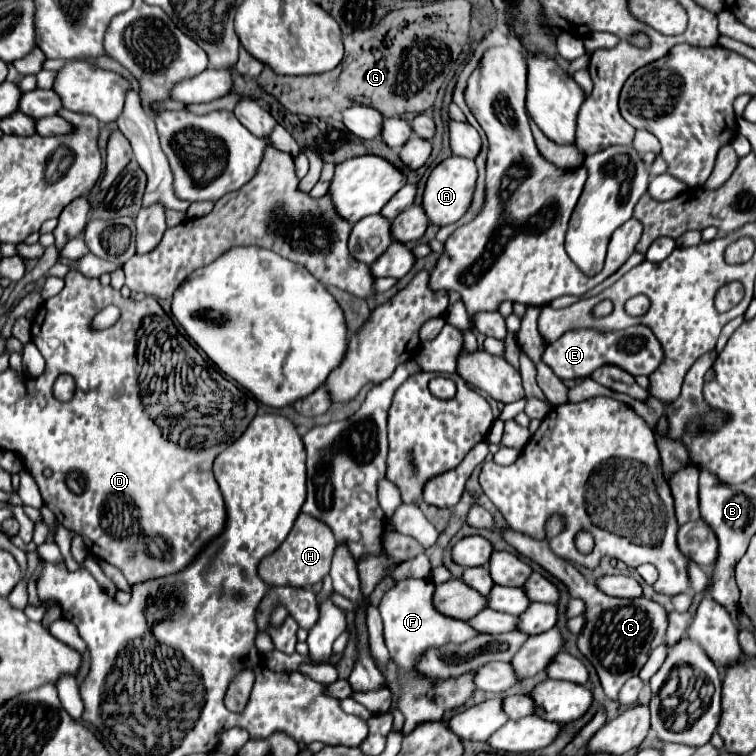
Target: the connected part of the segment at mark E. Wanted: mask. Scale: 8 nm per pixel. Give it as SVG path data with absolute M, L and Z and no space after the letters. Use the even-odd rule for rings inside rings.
M633 326L625 330L599 332L593 328L567 330L557 342L547 344L541 358L561 380L587 378L601 366L617 366L633 376L649 376L663 360L663 348L647 326Z

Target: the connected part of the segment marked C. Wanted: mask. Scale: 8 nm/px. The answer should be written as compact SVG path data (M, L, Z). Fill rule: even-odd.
M513 530L503 532L503 538L519 554L537 562L551 576L561 580L567 586L567 592L571 598L581 598L585 602L585 612L583 612L585 626L577 636L577 648L595 666L607 698L617 700L617 690L621 690L621 686L629 678L637 676L639 670L643 668L643 664L647 662L649 650L651 650L651 640L657 638L657 644L663 642L665 630L669 624L669 612L661 604L657 604L645 596L641 596L641 598L615 598L615 596L603 594L601 590L597 590L597 586L593 582L585 580L575 570L575 566L571 566L567 560L555 556L549 550L547 540L539 542L539 540L533 540L529 536L523 536L519 532L513 532ZM659 634L661 634L661 638L659 638Z

